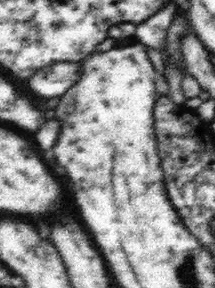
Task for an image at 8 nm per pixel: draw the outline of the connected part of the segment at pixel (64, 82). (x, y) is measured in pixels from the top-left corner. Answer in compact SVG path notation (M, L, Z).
M57 62L40 69L31 80L29 88L43 98L63 96L69 88L75 86L83 70L80 62Z

